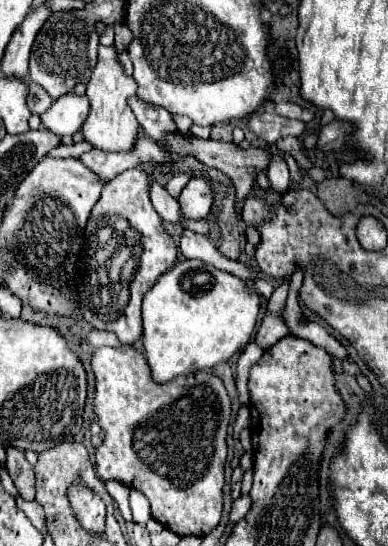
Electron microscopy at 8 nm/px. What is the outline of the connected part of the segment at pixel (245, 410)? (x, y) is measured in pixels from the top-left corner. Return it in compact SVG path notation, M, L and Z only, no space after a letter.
M249 405L243 406L239 409L236 415L235 424L233 427L233 434L232 436L234 439L239 439L239 435L241 431L246 427L249 426L250 423L250 411L249 411Z

